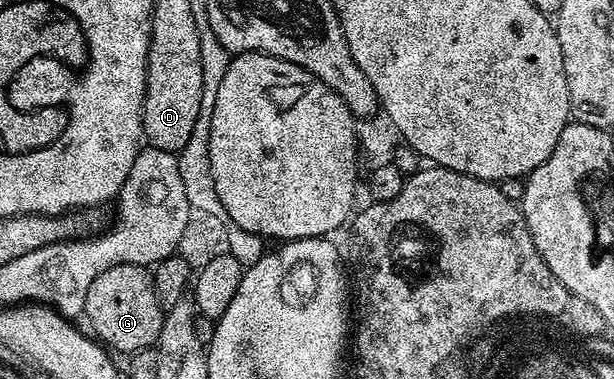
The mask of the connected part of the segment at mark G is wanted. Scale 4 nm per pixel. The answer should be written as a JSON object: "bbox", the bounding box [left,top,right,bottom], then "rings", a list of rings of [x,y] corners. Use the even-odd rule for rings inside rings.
{"bbox":[83,265,166,355],"rings":[[[124,265],[112,267],[94,279],[94,283],[90,285],[86,294],[83,316],[88,317],[89,326],[87,325],[87,328],[109,350],[115,351],[117,354],[120,352],[124,353],[123,355],[131,355],[143,349],[151,349],[157,344],[165,312],[166,310],[158,303],[158,295],[154,295],[151,272],[143,265]]]}

